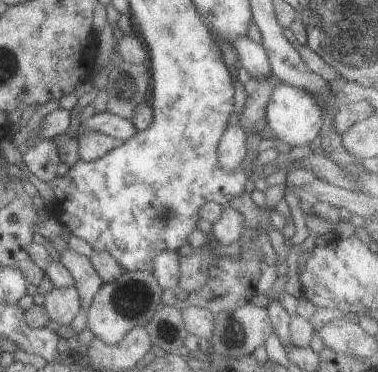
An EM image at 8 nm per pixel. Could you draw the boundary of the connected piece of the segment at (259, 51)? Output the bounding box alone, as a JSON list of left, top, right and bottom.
[231,36,272,81]

